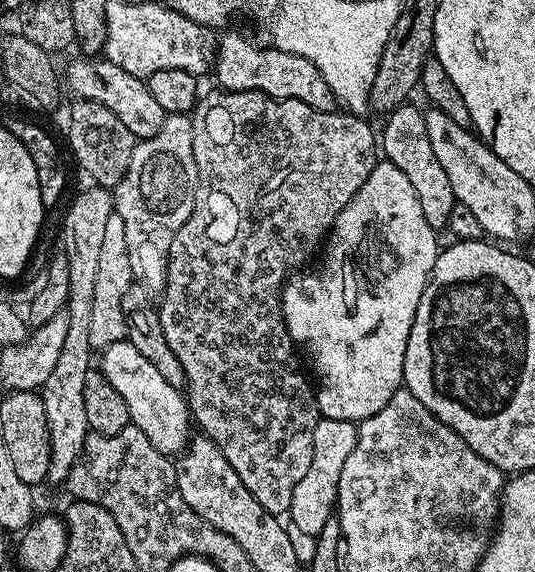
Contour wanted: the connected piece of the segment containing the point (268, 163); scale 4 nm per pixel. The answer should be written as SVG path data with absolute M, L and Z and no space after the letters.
M217 91L201 98L195 105L192 114L192 151L198 168L198 190L192 207L192 215L176 231L176 239L170 244L170 262L166 276L166 289L160 294L157 306L160 323L164 331L164 339L168 339L168 347L180 359L180 367L184 367L186 376L185 396L188 398L190 412L203 434L213 441L217 449L228 459L232 471L240 475L240 483L248 487L252 499L264 507L264 511L275 515L286 515L290 512L292 491L296 491L296 483L304 479L308 467L312 467L312 435L316 431L316 423L320 419L315 390L310 389L304 374L298 370L298 361L294 358L296 346L291 341L286 324L282 318L282 287L291 271L297 270L314 252L319 252L324 238L334 225L336 215L348 207L352 195L364 187L364 179L372 175L374 166L380 160L380 141L365 116L355 115L349 111L325 113L316 111L316 107L308 107L308 103L300 103L296 99L277 101L275 97L264 95L260 91Z

